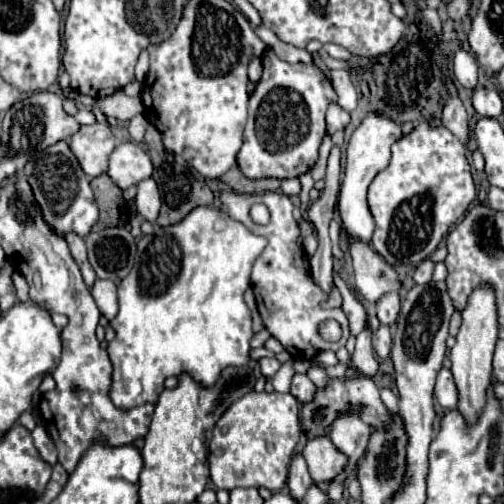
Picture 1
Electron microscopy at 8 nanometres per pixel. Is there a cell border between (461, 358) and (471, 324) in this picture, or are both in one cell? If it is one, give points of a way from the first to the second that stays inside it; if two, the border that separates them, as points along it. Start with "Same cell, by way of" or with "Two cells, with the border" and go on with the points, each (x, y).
Same cell, by way of (471, 341)

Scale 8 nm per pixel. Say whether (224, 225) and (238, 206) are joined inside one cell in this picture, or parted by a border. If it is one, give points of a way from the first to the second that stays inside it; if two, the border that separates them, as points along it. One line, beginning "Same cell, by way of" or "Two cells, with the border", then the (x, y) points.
Two cells, with the border (219, 207), (226, 211), (232, 220), (241, 222), (248, 230), (263, 236), (267, 240), (267, 246), (254, 262), (250, 278), (251, 286)

